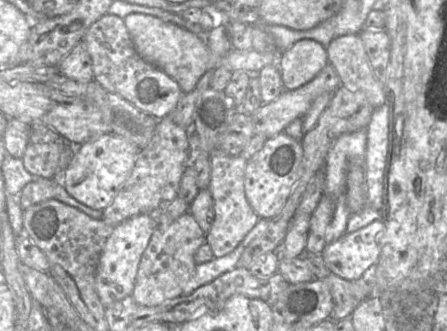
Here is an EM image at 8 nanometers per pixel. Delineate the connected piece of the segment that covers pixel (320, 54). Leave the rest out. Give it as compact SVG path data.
M301 39L283 52L279 52L277 66L285 90L295 90L314 79L328 65L326 48L312 39Z

